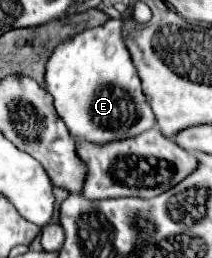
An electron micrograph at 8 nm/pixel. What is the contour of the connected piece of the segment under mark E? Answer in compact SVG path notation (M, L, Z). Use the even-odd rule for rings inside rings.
M116 19L86 29L84 33L76 33L56 45L48 57L44 81L46 91L54 97L56 113L76 139L104 145L114 139L136 137L156 125L156 119L144 101L136 67L128 57L120 21Z

